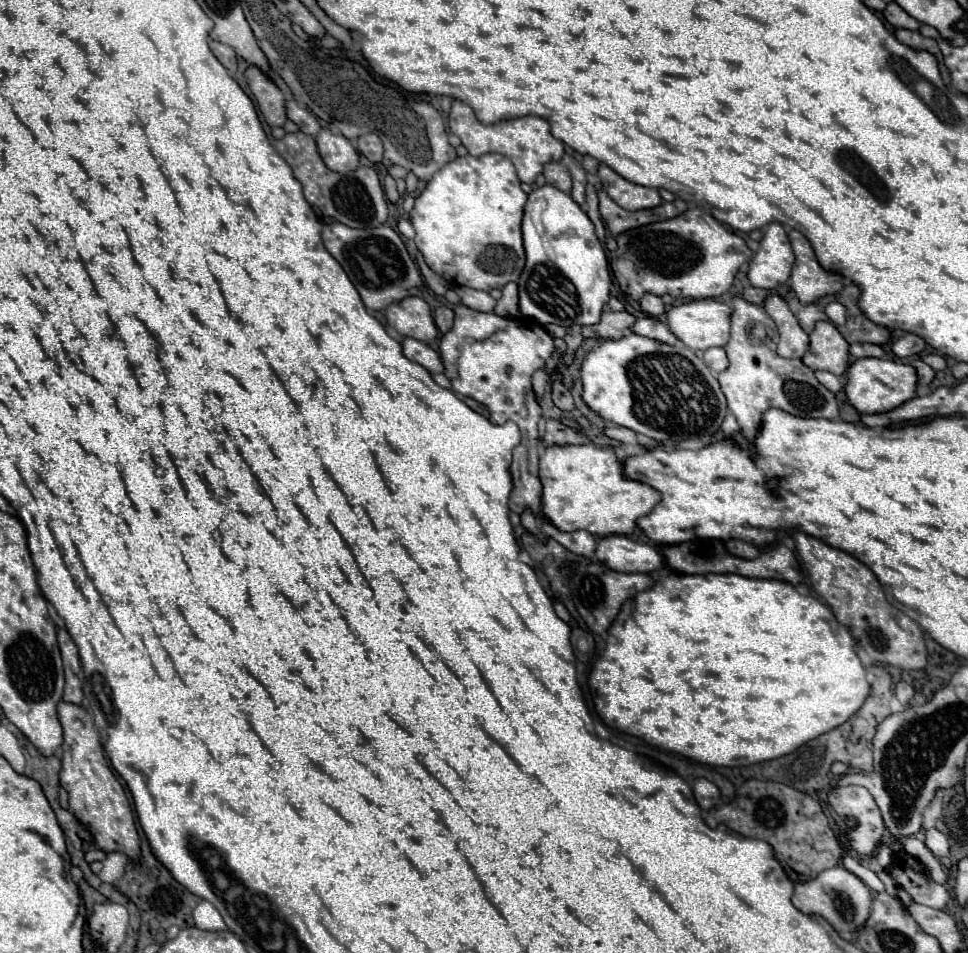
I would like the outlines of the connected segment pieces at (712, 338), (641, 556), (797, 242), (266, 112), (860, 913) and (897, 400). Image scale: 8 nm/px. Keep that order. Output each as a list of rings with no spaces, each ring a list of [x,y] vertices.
[[[697,299],[669,309],[667,325],[689,349],[705,351],[725,347],[729,341],[729,317],[729,305],[715,299]]]
[[[623,535],[603,537],[597,543],[595,557],[609,569],[623,573],[651,573],[663,567],[663,557],[655,547]]]
[[[785,229],[789,243],[795,253],[795,265],[791,271],[791,291],[799,297],[803,305],[813,303],[823,295],[835,295],[843,287],[843,277],[837,273],[827,273],[815,259],[811,243],[795,229]]]
[[[249,65],[245,69],[245,81],[247,81],[251,93],[255,95],[265,121],[271,127],[283,127],[283,123],[287,121],[285,95],[277,87],[277,83],[269,75],[259,71],[259,67],[255,67],[255,65]]]
[[[833,867],[819,873],[815,879],[797,883],[793,893],[793,905],[803,913],[815,913],[827,919],[837,931],[857,931],[869,917],[871,891],[869,887],[845,867]]]
[[[857,359],[851,363],[847,369],[847,385],[845,385],[845,395],[847,401],[865,415],[873,413],[887,413],[907,399],[915,397],[917,391],[917,375],[915,369],[903,363],[895,363],[891,359]]]

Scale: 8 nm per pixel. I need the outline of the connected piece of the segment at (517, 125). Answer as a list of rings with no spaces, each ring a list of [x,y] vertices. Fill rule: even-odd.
[[[453,99],[451,113],[449,113],[449,129],[451,129],[451,133],[455,133],[461,139],[461,143],[473,157],[481,157],[485,153],[507,155],[511,159],[511,163],[515,165],[519,179],[529,185],[535,183],[535,177],[543,171],[545,163],[561,161],[561,157],[563,157],[563,143],[551,135],[549,123],[545,119],[533,117],[533,115],[511,119],[511,121],[501,121],[497,125],[483,125],[477,121],[473,109],[467,103]]]

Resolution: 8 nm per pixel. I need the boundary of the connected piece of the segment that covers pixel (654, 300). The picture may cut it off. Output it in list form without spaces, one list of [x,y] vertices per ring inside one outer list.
[[[645,295],[641,299],[641,311],[647,313],[647,315],[651,315],[651,317],[659,317],[661,313],[665,313],[661,297],[657,297],[657,295]]]

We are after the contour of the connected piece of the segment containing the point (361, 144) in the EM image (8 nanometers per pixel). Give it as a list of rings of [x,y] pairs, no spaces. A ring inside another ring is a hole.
[[[367,133],[367,135],[359,137],[357,147],[359,147],[361,155],[365,155],[373,163],[379,163],[383,159],[383,143],[375,133]]]

